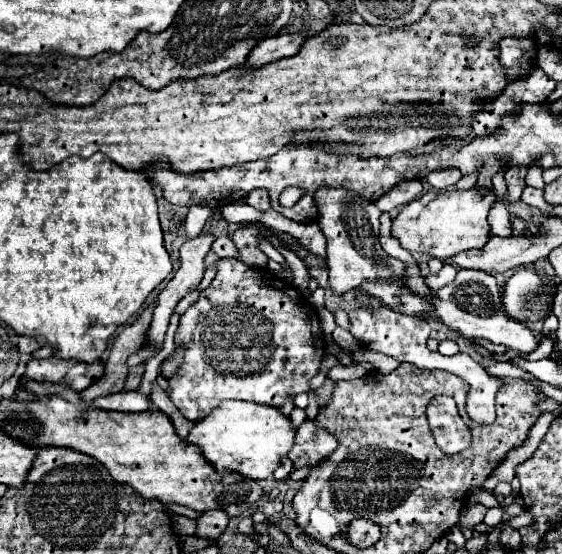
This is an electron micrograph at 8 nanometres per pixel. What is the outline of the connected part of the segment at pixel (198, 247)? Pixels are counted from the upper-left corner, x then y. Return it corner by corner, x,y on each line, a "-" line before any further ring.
200,234
198,238
192,238
192,240
186,240
182,246
180,246
180,268
176,270
174,278
166,284
166,288
158,294
156,298
156,304
154,304
154,312
152,312
152,322
148,326
148,332
146,332
146,342
140,350
132,352
132,356
128,358
126,366
128,368
134,368
138,364
144,364
148,358
156,356
160,350
162,350
162,342
164,342
164,334
168,330
168,322
170,322
170,316
174,314
174,306
178,304
180,298
184,298
188,292
196,290
200,280
202,280
202,272
204,272
204,256
210,252
210,246
214,242
214,236
212,234

